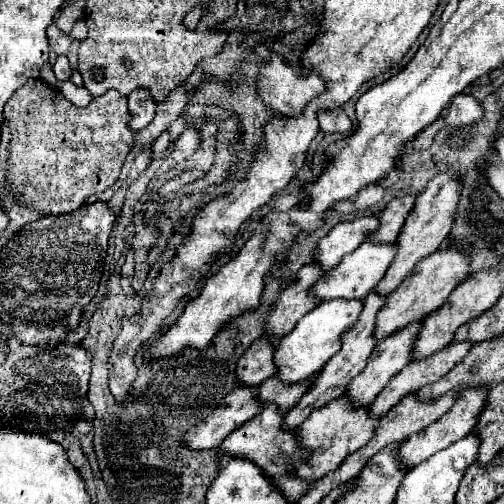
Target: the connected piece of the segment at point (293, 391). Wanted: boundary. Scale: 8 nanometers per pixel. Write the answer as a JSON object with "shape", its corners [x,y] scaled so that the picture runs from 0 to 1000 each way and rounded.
{"shape":[[[548,746],[532,750],[524,762],[516,762],[516,770],[508,770],[508,790],[516,798],[536,798],[548,802],[556,817],[571,817],[587,794],[599,786],[603,766],[611,766],[619,754],[619,746],[607,754],[607,762],[556,762],[556,754],[548,754]]]}

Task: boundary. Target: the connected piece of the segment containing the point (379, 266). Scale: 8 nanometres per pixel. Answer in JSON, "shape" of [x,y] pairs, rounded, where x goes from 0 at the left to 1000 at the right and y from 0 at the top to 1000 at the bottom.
{"shape":[[[726,476],[722,484],[714,484],[714,492],[706,492],[706,500],[683,508],[667,532],[659,532],[655,540],[647,540],[635,552],[635,560],[615,575],[615,583],[631,599],[667,595],[667,591],[722,595],[738,579],[738,571],[750,563],[754,548],[762,548],[762,532],[770,532],[770,524],[778,520],[778,500],[782,496],[786,496],[786,484],[754,488],[754,484],[738,484],[734,476]]]}

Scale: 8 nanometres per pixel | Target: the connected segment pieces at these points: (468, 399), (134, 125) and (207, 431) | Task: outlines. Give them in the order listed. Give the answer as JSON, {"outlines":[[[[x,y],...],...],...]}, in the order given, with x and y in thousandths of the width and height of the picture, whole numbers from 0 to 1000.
{"outlines":[[[[913,778],[909,794],[901,798],[901,806],[865,837],[857,837],[841,857],[833,857],[833,865],[817,865],[817,873],[806,873],[802,881],[794,881],[790,889],[790,917],[798,917],[810,933],[825,929],[833,917],[841,917],[845,909],[853,909],[857,901],[889,889],[893,881],[901,881],[905,873],[929,865],[937,857],[937,849],[944,845],[944,817],[952,817],[952,802],[960,794],[960,786],[968,786],[968,778]]],[[[274,175],[270,183],[254,187],[254,218],[258,218],[254,254],[262,254],[262,262],[274,262],[302,242],[310,202],[302,198],[302,190],[294,190],[294,183],[286,183],[286,175]]],[[[500,770],[460,774],[405,837],[393,837],[365,861],[361,881],[377,893],[429,889],[437,873],[516,817],[520,806],[500,798],[500,778]]]]}

